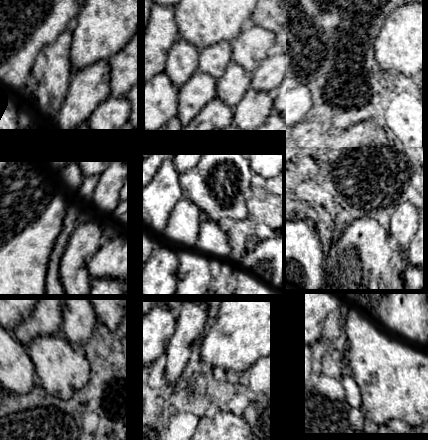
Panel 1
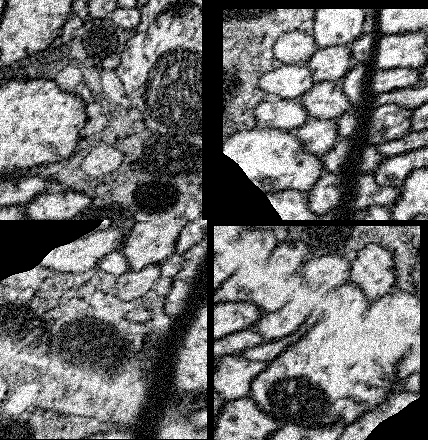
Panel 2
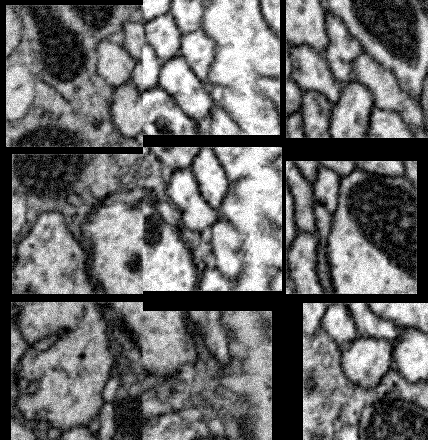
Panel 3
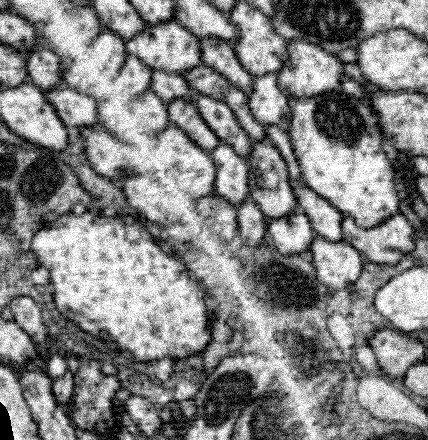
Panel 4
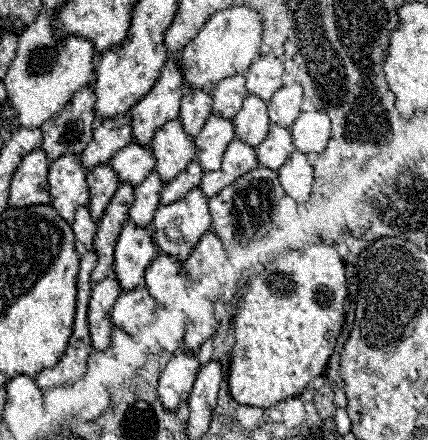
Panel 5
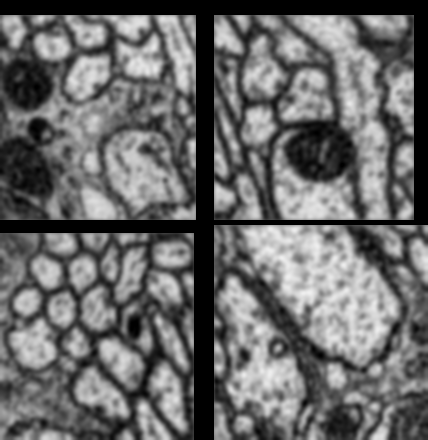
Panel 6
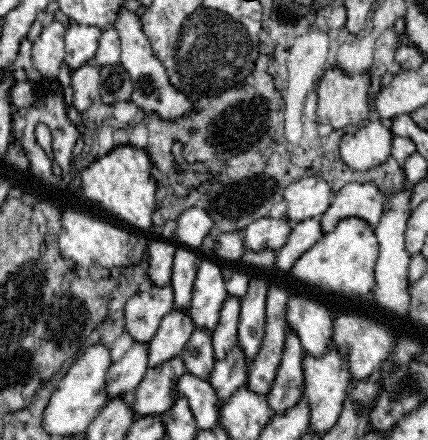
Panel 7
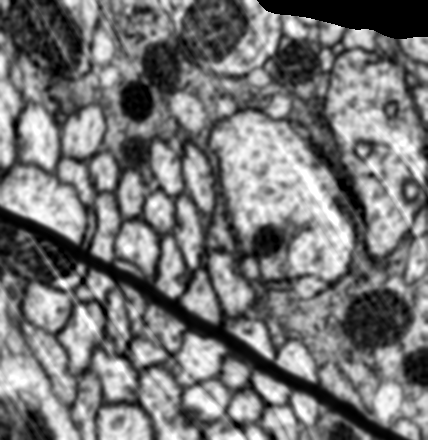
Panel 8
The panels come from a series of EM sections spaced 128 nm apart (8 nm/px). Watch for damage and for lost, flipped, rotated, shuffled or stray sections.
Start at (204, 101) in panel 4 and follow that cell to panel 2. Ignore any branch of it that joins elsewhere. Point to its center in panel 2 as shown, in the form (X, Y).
(223, 317)

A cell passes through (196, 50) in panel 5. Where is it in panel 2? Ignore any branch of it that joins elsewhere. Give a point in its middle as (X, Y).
(261, 160)

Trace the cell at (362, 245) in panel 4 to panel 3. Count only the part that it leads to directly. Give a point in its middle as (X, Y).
(418, 353)

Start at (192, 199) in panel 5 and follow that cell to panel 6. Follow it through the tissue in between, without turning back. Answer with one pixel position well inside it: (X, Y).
(131, 319)

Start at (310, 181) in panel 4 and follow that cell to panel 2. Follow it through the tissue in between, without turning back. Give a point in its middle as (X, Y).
(341, 367)

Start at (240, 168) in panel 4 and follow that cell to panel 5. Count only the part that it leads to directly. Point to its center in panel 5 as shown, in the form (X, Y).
(132, 313)

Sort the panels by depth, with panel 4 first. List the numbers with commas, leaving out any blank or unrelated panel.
4, 7, 6, 2, 8, 3, 1, 5

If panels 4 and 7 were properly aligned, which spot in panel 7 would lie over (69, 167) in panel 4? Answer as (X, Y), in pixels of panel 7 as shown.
(94, 330)

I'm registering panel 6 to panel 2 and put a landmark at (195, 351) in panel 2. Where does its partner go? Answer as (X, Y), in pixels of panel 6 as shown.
(339, 283)

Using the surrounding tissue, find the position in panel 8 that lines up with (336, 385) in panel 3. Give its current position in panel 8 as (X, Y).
(106, 92)

